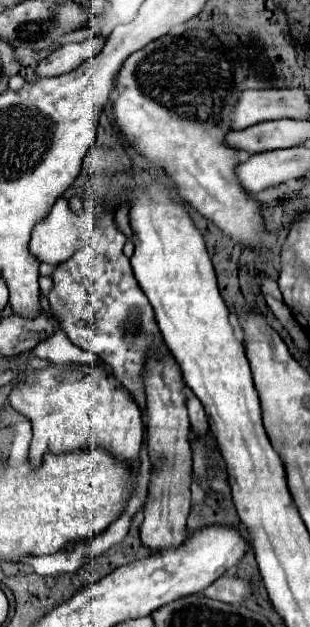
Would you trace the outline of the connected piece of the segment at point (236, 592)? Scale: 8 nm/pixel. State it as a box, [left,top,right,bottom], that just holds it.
[202,577,250,603]

